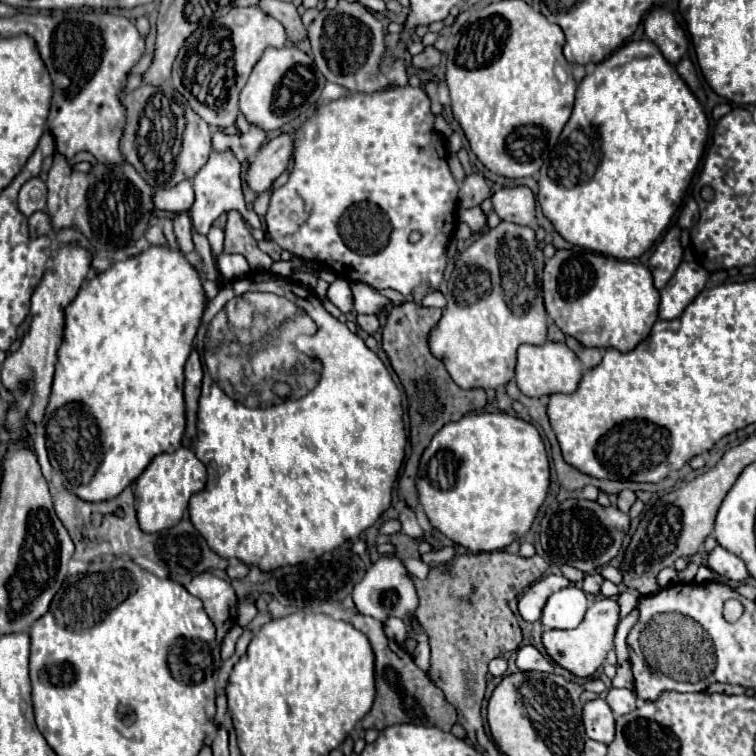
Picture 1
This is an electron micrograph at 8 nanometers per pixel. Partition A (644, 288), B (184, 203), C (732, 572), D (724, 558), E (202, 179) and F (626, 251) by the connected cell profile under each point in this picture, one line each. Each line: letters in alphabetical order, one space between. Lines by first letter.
A
B
C D
E
F

